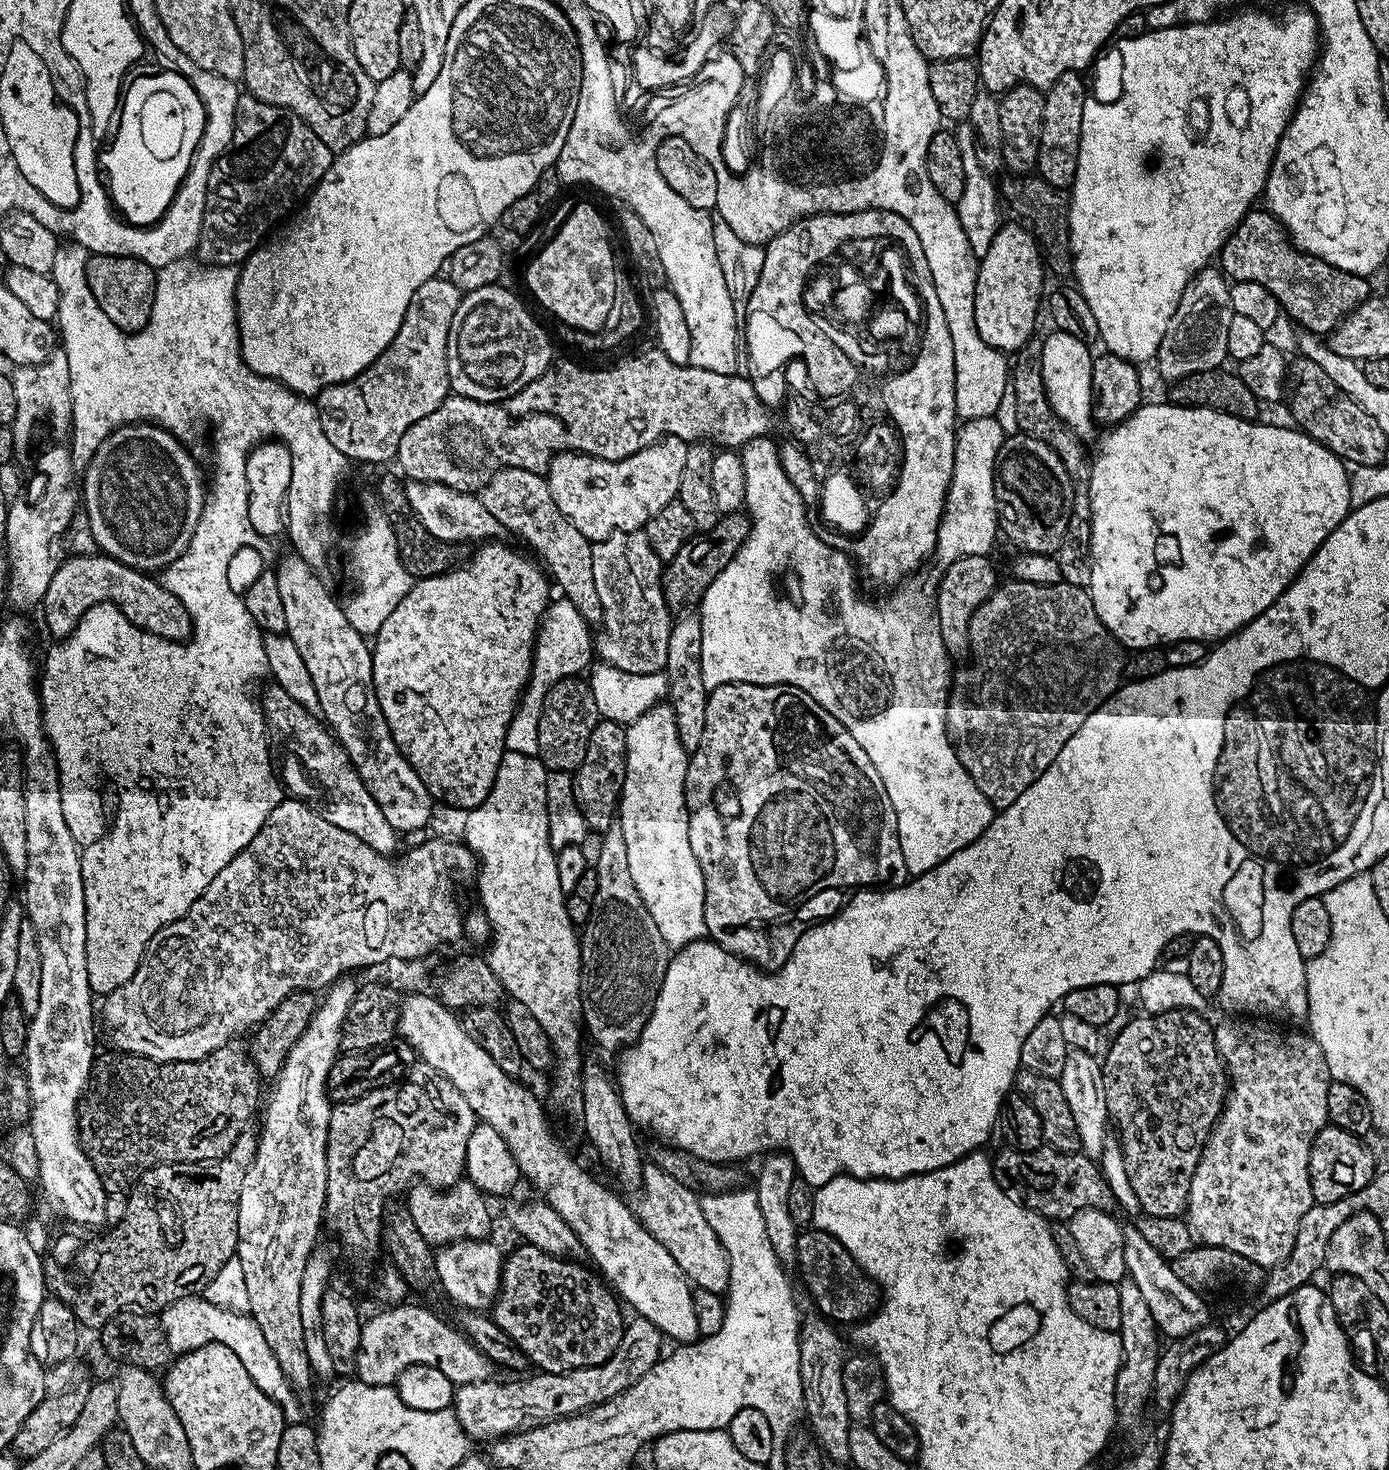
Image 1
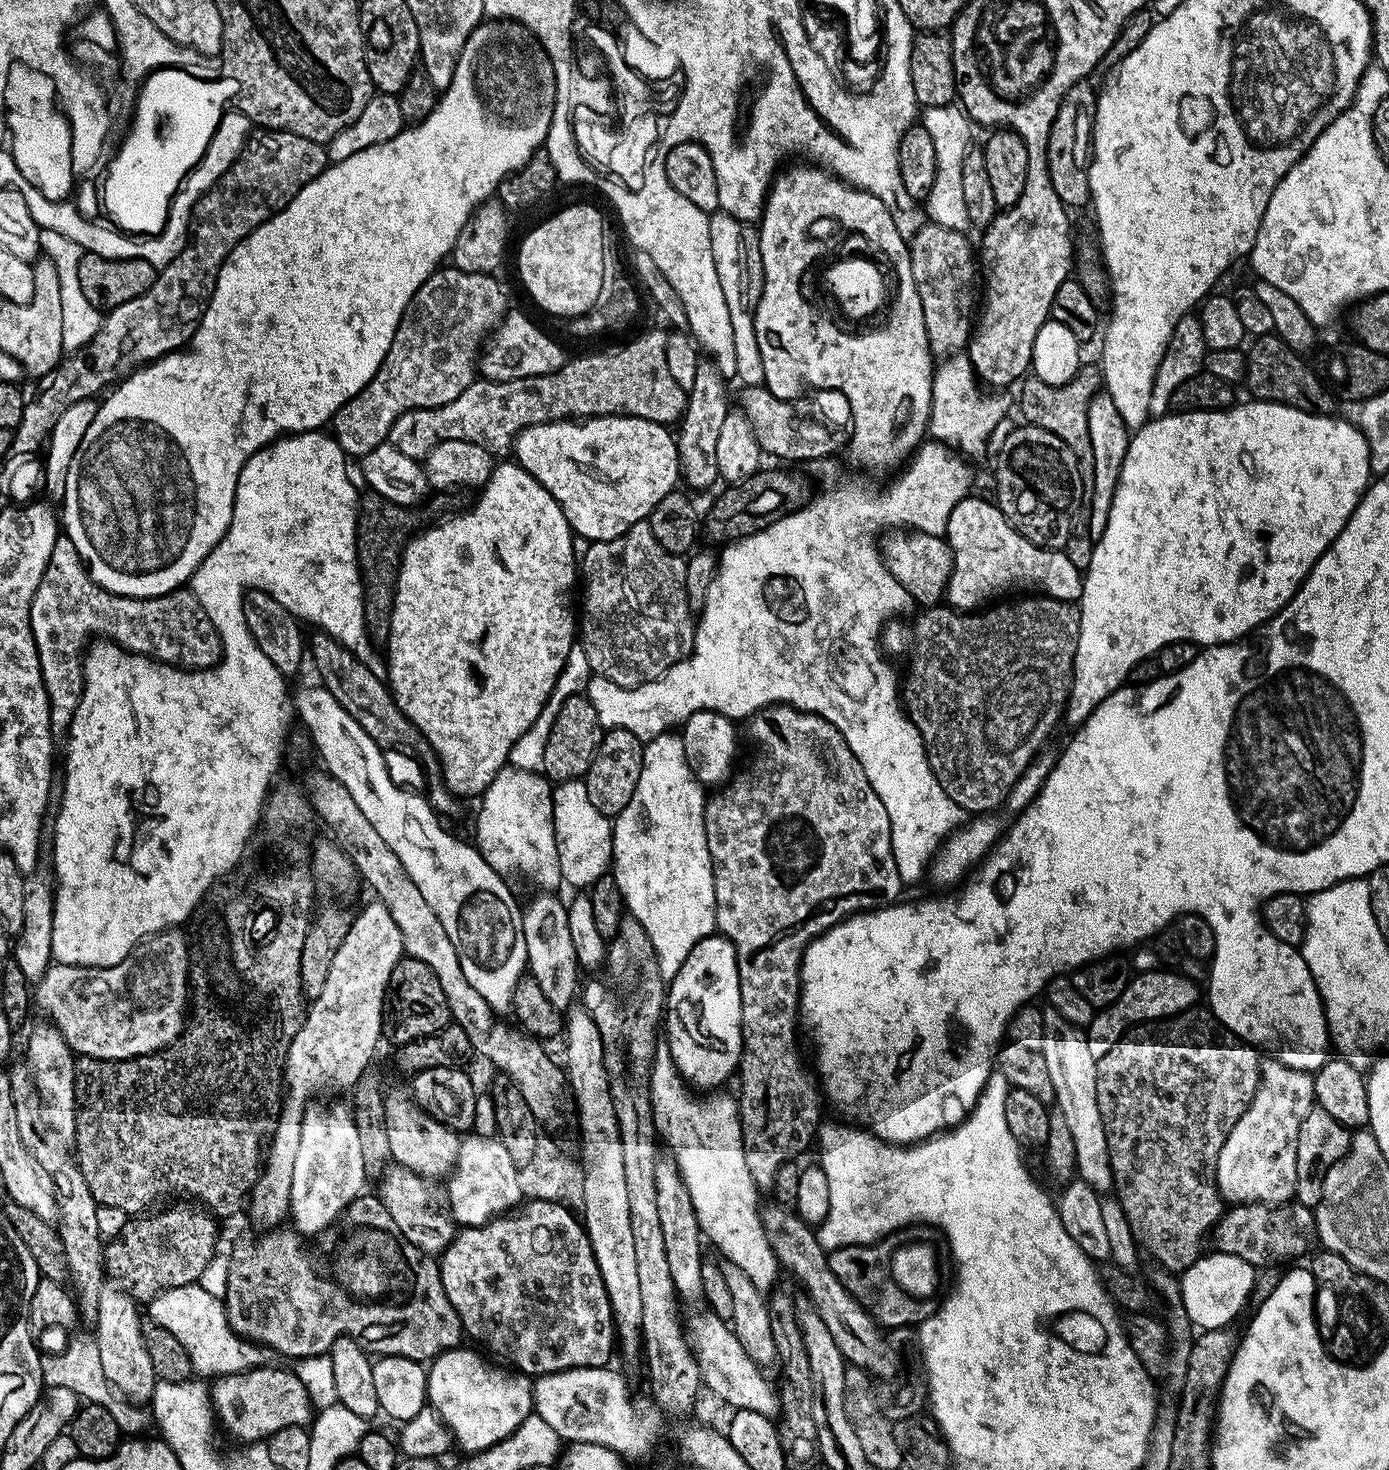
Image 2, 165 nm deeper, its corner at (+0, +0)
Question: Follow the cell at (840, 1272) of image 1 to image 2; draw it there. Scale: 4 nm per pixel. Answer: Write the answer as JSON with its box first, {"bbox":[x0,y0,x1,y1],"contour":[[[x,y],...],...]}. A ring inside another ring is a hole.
{"bbox":[828,1226,941,1329],"contour":[[[928,1226],[901,1228],[900,1231],[893,1232],[891,1236],[885,1236],[883,1240],[878,1240],[874,1244],[848,1244],[844,1248],[833,1248],[828,1252],[830,1270],[834,1270],[834,1278],[838,1278],[842,1286],[846,1286],[846,1290],[875,1318],[881,1329],[918,1326],[940,1308],[941,1304],[938,1302],[916,1304],[908,1294],[900,1294],[900,1284],[894,1286],[898,1282],[894,1270],[898,1267],[902,1246],[921,1244],[922,1238],[932,1238],[932,1231],[933,1229]]]}

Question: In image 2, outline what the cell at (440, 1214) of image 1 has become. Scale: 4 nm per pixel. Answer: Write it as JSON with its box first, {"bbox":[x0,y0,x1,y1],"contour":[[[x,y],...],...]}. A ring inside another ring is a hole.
{"bbox":[384,1087,460,1180],"contour":[[[389,1087],[384,1095],[384,1105],[386,1106],[386,1136],[389,1139],[390,1158],[427,1180],[449,1177],[455,1171],[460,1153],[459,1133],[421,1108],[405,1087],[404,1089]]]}

